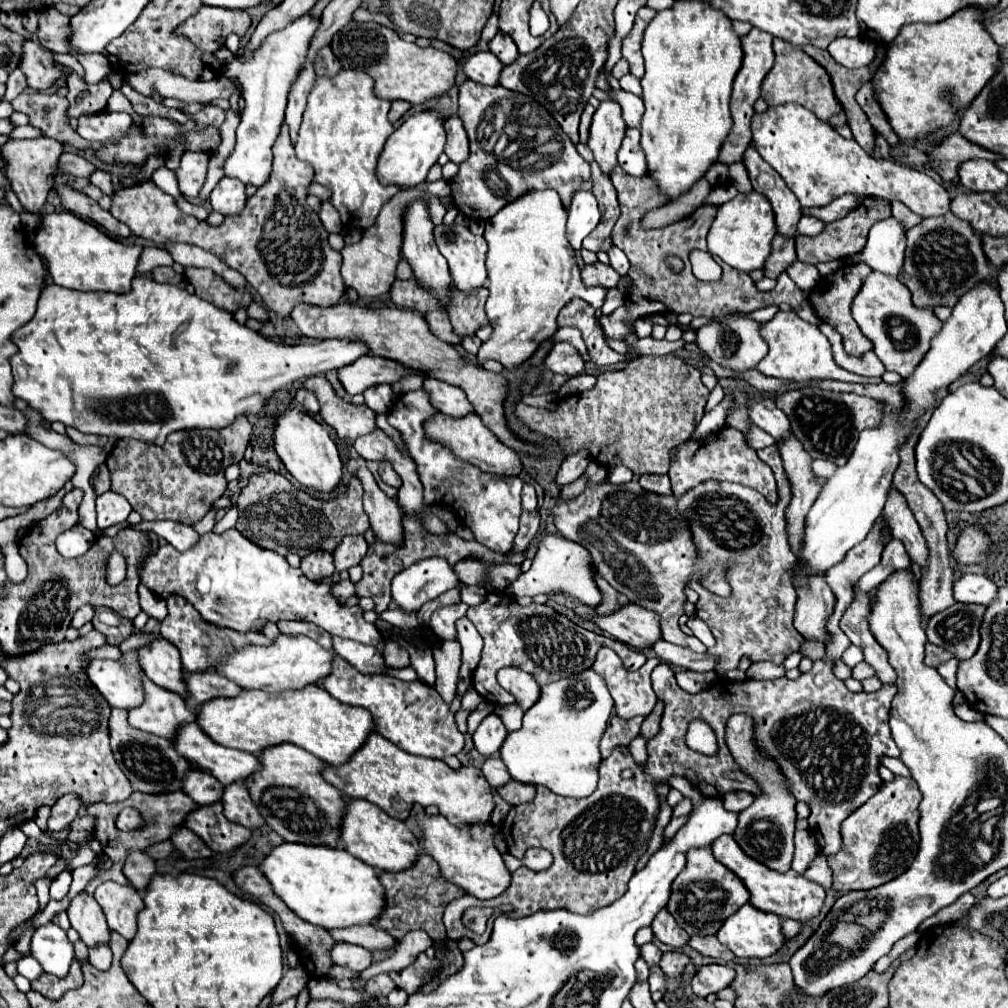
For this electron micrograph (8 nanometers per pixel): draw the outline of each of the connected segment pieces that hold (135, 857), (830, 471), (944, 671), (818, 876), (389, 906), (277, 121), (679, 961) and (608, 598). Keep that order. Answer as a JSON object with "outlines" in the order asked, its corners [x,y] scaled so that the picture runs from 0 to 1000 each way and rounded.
{"outlines":[[[[129,844],[127,852],[125,852],[125,858],[123,858],[123,868],[125,868],[127,876],[137,886],[143,886],[145,878],[149,878],[151,870],[155,868],[153,852],[149,852],[147,848],[143,848],[141,844]]],[[[806,455],[806,467],[812,473],[825,473],[829,467],[829,461],[821,455]]],[[[944,652],[942,656],[938,656],[938,658],[935,658],[935,660],[931,662],[931,668],[935,670],[935,674],[937,674],[944,684],[948,684],[948,666],[950,666],[950,660],[952,660],[952,656],[950,656],[948,652]]],[[[813,848],[813,850],[810,850],[810,852],[806,854],[806,858],[800,862],[798,870],[804,872],[804,874],[813,876],[819,884],[825,882],[825,862],[819,858],[817,848]]],[[[417,846],[413,856],[403,864],[379,864],[377,874],[383,886],[383,902],[375,914],[369,914],[369,918],[387,926],[391,932],[399,932],[409,922],[421,922],[429,930],[440,930],[442,928],[442,922],[438,916],[440,900],[448,892],[452,892],[452,884],[454,884],[454,890],[458,890],[460,884],[456,880],[452,882],[452,878],[440,872],[437,878],[437,872],[438,870],[435,866],[435,858],[421,846]]],[[[306,13],[294,19],[290,25],[286,25],[280,31],[270,33],[262,39],[258,49],[248,59],[236,60],[222,47],[218,51],[212,51],[212,57],[220,63],[218,72],[225,76],[236,76],[240,82],[240,96],[243,106],[240,108],[240,118],[234,128],[234,144],[232,150],[222,158],[222,174],[234,176],[240,182],[250,182],[258,186],[270,166],[270,144],[274,140],[274,134],[278,132],[282,108],[284,108],[284,94],[294,78],[294,72],[300,66],[306,43],[315,27],[315,21],[312,21]]],[[[663,943],[663,945],[659,945],[659,949],[655,953],[655,959],[663,967],[663,971],[665,971],[665,975],[663,975],[665,981],[671,977],[671,971],[679,963],[679,957],[683,953],[685,953],[685,949],[679,947],[679,945],[675,945],[675,943]]],[[[589,564],[589,576],[591,576],[591,580],[593,580],[595,588],[597,588],[597,598],[595,598],[591,607],[595,610],[602,610],[603,608],[607,608],[609,604],[613,604],[613,602],[615,602],[613,596],[611,596],[613,586],[609,586],[609,584],[591,568],[591,564]]]]}

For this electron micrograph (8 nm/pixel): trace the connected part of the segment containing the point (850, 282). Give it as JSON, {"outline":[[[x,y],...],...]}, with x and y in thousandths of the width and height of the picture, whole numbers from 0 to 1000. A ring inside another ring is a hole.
{"outline":[[[839,261],[837,265],[833,265],[831,269],[819,273],[813,277],[813,281],[804,289],[802,293],[802,299],[808,307],[808,311],[812,313],[813,318],[825,322],[837,336],[837,346],[841,352],[845,354],[853,354],[857,352],[859,348],[865,348],[865,338],[861,334],[857,334],[857,330],[851,326],[851,322],[847,320],[847,314],[843,311],[843,305],[845,305],[845,299],[847,295],[851,293],[851,289],[855,287],[855,281],[857,277],[865,271],[863,265],[859,265],[859,261]]]}

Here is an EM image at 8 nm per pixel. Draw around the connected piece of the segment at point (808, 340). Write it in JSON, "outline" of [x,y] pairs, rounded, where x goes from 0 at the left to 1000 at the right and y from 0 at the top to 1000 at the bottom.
{"outline":[[[772,309],[764,318],[754,322],[754,332],[762,340],[764,348],[752,360],[751,366],[762,374],[776,374],[784,378],[804,378],[804,376],[831,376],[831,378],[841,378],[841,380],[873,380],[875,378],[873,374],[851,374],[831,364],[825,356],[825,342],[819,336],[819,332],[815,332],[815,328],[810,322],[796,318],[786,309],[782,311]]]}

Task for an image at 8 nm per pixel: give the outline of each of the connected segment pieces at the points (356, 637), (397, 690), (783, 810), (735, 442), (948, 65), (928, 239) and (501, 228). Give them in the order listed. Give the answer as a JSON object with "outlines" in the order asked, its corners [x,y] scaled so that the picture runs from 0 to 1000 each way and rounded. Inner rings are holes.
{"outlines":[[[[234,523],[222,529],[208,527],[183,549],[175,547],[171,541],[157,543],[155,549],[143,555],[139,576],[161,594],[171,588],[185,592],[202,616],[234,626],[258,626],[264,616],[298,614],[319,622],[327,630],[361,640],[373,642],[379,634],[377,626],[359,614],[357,602],[337,602],[327,590],[327,580],[313,580],[304,574],[300,566],[288,563],[280,551],[252,541],[248,535],[240,533]]],[[[331,648],[329,668],[315,680],[339,697],[365,703],[371,713],[373,727],[377,727],[403,747],[440,753],[444,749],[456,747],[460,741],[460,729],[452,723],[450,707],[446,707],[446,701],[438,695],[433,684],[423,680],[421,676],[397,676],[387,670],[359,670],[343,654]]],[[[726,709],[722,713],[720,737],[724,741],[724,747],[728,749],[728,753],[740,767],[744,767],[746,771],[752,771],[752,779],[756,781],[756,787],[750,789],[748,797],[734,807],[728,830],[740,848],[762,858],[764,862],[778,866],[784,862],[784,856],[788,852],[788,816],[790,816],[788,799],[790,795],[780,783],[772,761],[760,749],[752,747],[746,727],[748,727],[746,713],[742,709]]],[[[716,424],[700,436],[681,438],[679,441],[675,441],[671,457],[665,461],[663,473],[667,477],[669,493],[677,491],[679,487],[690,483],[692,479],[696,479],[700,475],[712,475],[712,477],[728,477],[728,479],[746,483],[746,485],[754,487],[764,499],[770,499],[770,495],[772,495],[766,465],[750,451],[750,447],[746,443],[742,443],[742,439],[738,438],[738,430],[734,430],[732,426],[726,426],[726,424]]],[[[958,7],[933,23],[897,25],[891,37],[881,45],[877,72],[875,68],[871,68],[865,82],[871,100],[879,116],[883,118],[887,132],[893,138],[911,138],[919,130],[940,124],[948,116],[948,112],[954,110],[958,102],[962,102],[974,90],[974,86],[984,78],[986,64],[990,63],[992,47],[982,37],[982,33],[978,33],[978,27],[974,25],[976,15],[978,11],[972,7]]],[[[938,211],[935,215],[919,215],[909,225],[899,229],[899,259],[893,279],[903,287],[905,299],[911,305],[940,303],[946,305],[948,299],[972,279],[982,279],[988,283],[990,267],[986,267],[974,249],[974,239],[960,219]]],[[[538,188],[530,191],[522,191],[514,195],[514,199],[508,199],[506,203],[498,205],[486,219],[482,219],[480,235],[484,239],[484,251],[482,251],[482,267],[484,267],[484,299],[482,299],[482,313],[488,320],[488,334],[478,340],[472,360],[478,362],[484,356],[496,358],[500,364],[510,366],[520,356],[524,356],[532,344],[548,334],[554,326],[552,314],[560,307],[562,301],[565,301],[569,295],[581,297],[589,307],[597,305],[603,287],[592,284],[582,285],[575,277],[575,265],[571,259],[571,249],[562,237],[562,219],[563,211],[550,188]]]]}

